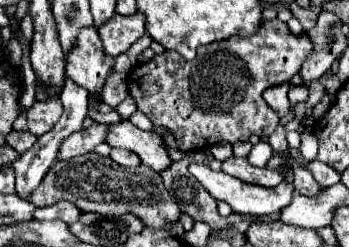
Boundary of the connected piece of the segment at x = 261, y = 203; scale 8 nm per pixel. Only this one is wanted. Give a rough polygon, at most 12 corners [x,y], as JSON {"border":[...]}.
{"border":[[206,164],[188,170],[236,214],[268,216],[290,204],[294,186],[262,188]]}

